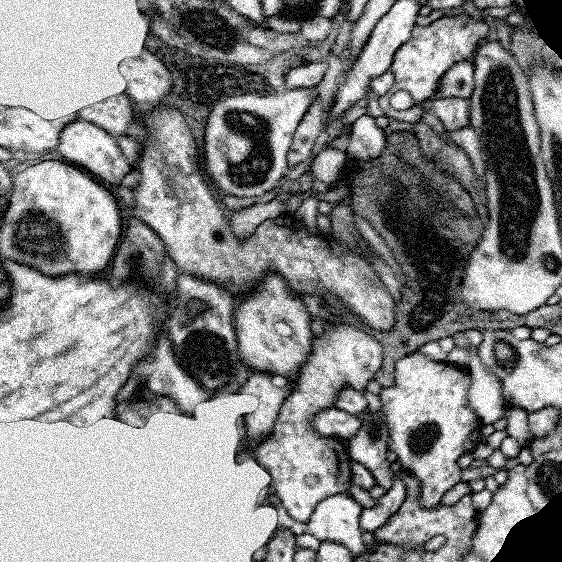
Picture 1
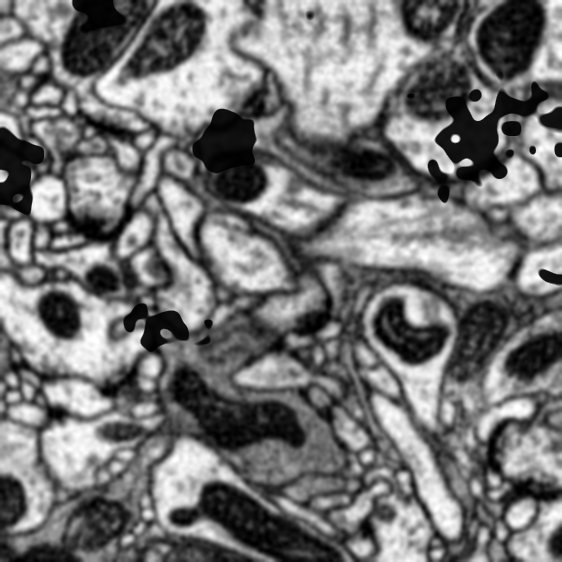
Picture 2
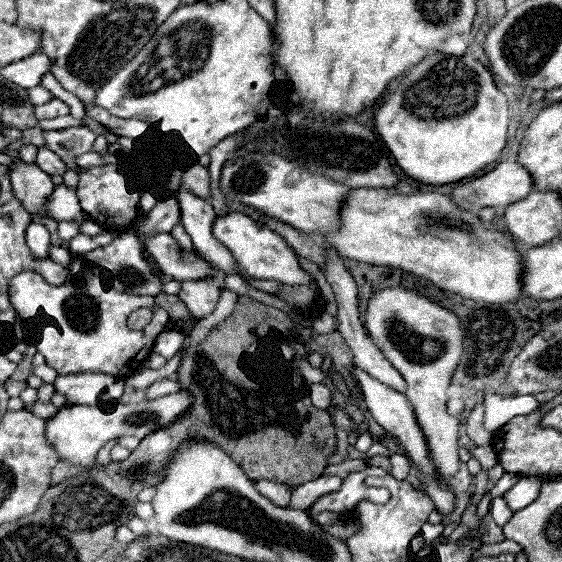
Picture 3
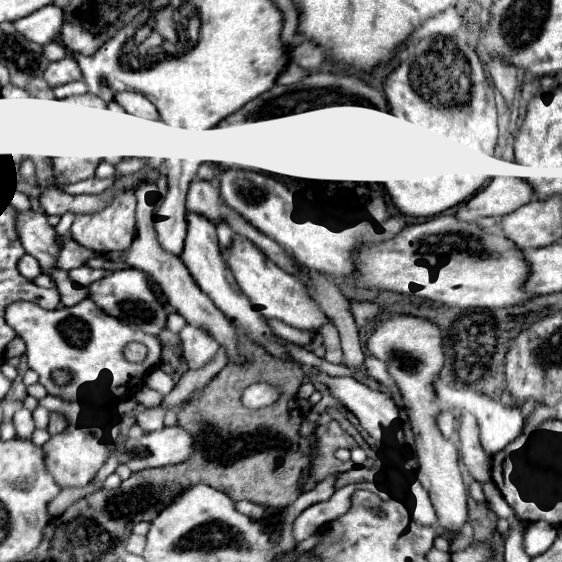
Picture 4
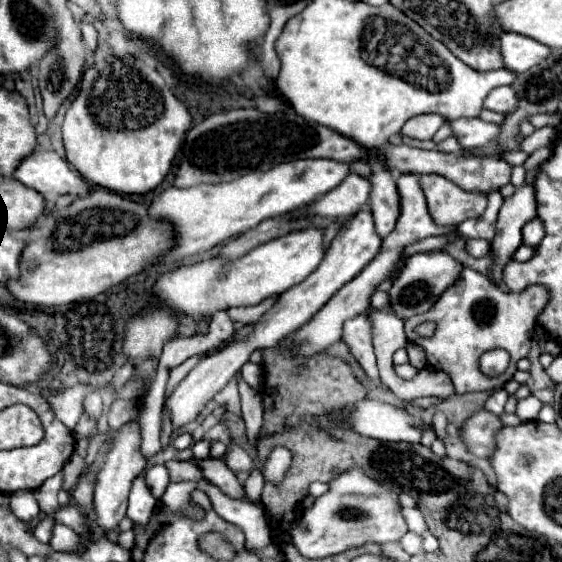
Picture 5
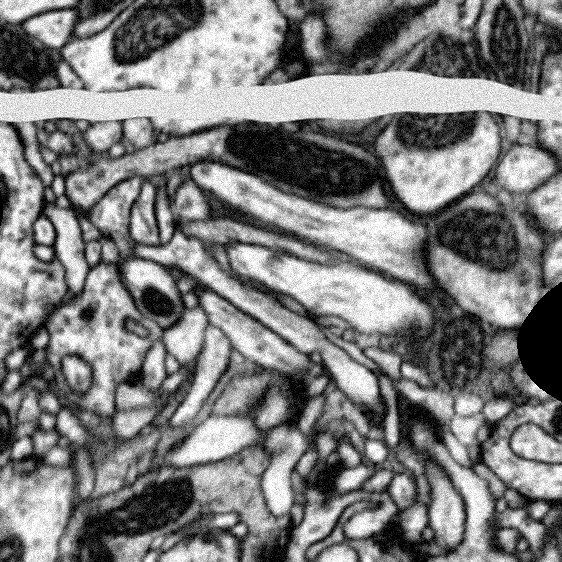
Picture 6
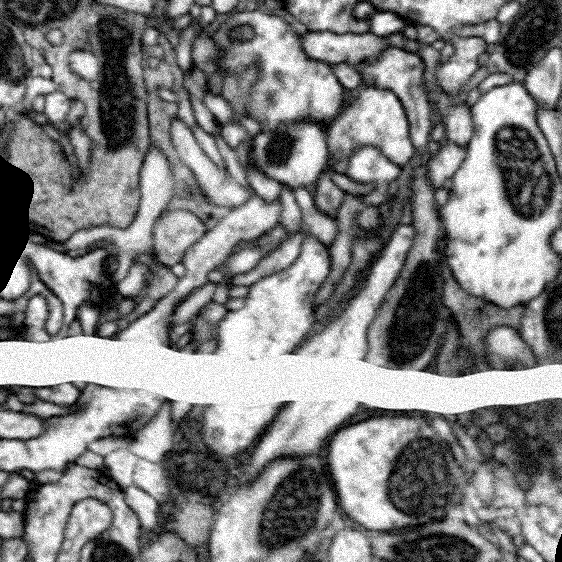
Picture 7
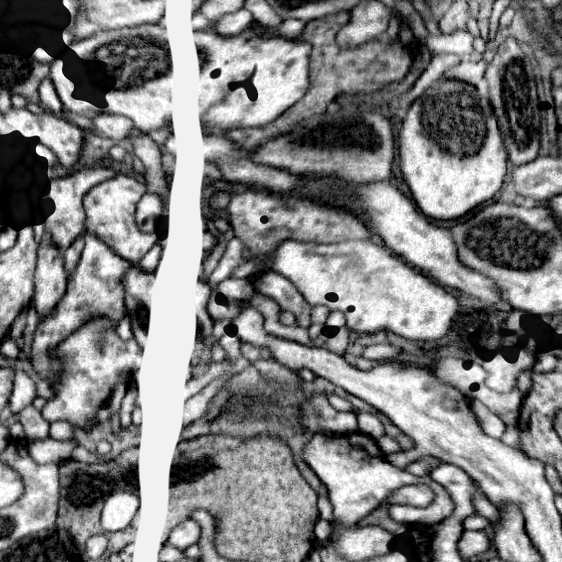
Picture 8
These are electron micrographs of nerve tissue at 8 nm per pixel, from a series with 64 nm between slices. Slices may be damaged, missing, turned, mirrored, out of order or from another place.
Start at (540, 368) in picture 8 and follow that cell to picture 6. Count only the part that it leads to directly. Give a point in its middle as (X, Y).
(501, 406)

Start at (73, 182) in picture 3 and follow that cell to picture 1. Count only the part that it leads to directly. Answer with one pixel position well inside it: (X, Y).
(281, 550)

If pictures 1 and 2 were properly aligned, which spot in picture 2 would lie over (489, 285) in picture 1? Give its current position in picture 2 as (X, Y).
(184, 451)

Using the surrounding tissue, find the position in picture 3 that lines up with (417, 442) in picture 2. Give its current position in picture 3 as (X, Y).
(418, 432)

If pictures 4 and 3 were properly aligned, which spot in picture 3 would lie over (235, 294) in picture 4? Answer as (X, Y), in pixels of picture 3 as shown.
(233, 261)

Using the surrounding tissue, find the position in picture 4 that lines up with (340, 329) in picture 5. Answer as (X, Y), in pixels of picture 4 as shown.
(221, 356)

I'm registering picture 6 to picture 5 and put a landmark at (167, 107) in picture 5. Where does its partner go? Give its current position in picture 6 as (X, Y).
(396, 129)

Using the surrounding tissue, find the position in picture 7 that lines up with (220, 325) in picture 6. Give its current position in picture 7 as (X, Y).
(255, 202)

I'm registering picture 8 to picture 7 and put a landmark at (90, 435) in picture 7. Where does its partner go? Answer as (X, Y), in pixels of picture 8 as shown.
(484, 441)

